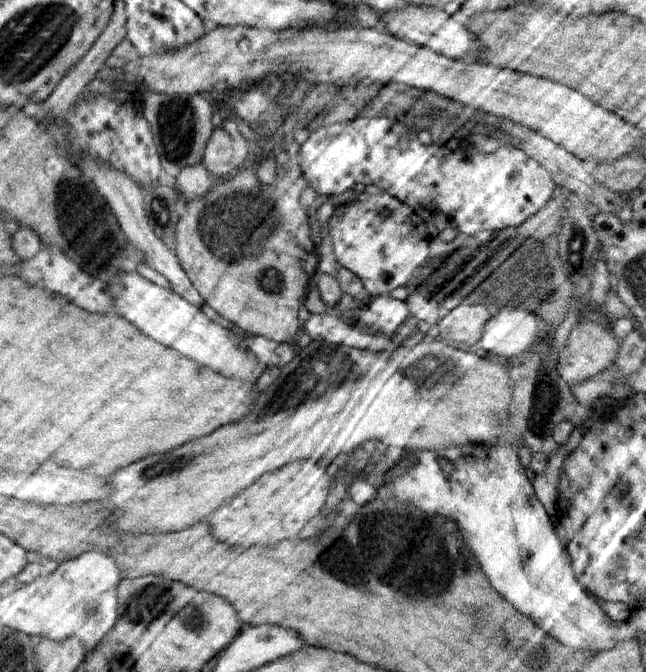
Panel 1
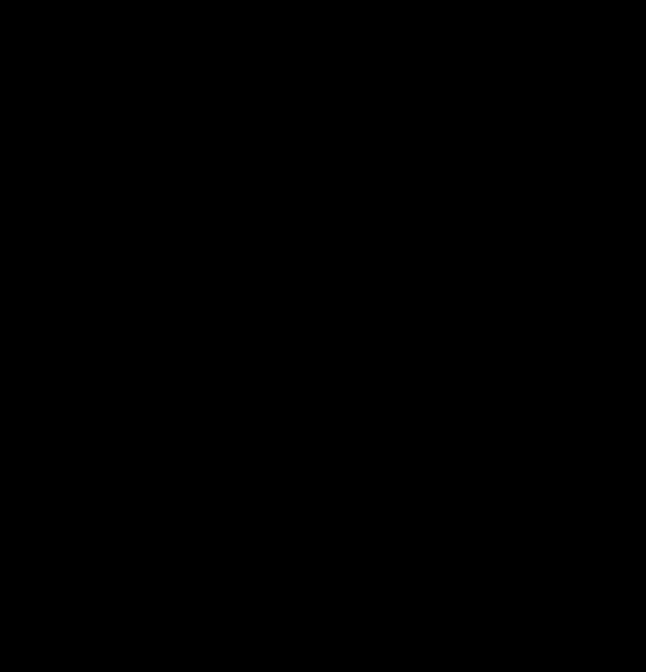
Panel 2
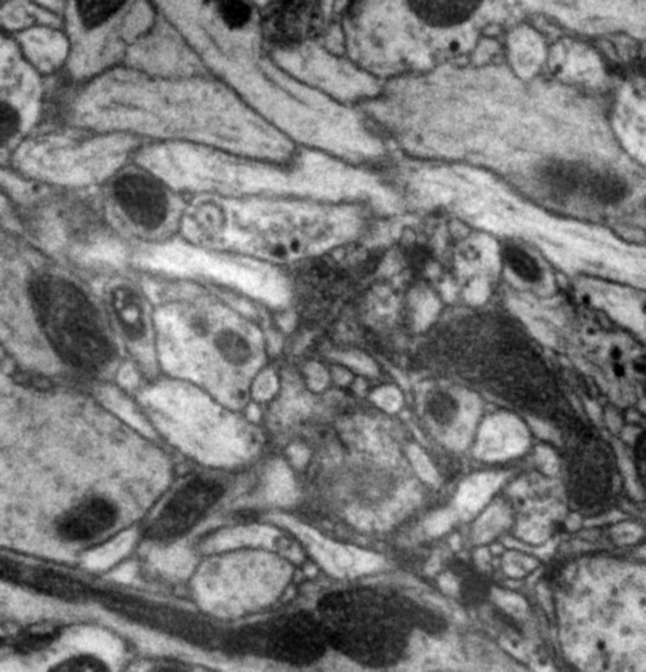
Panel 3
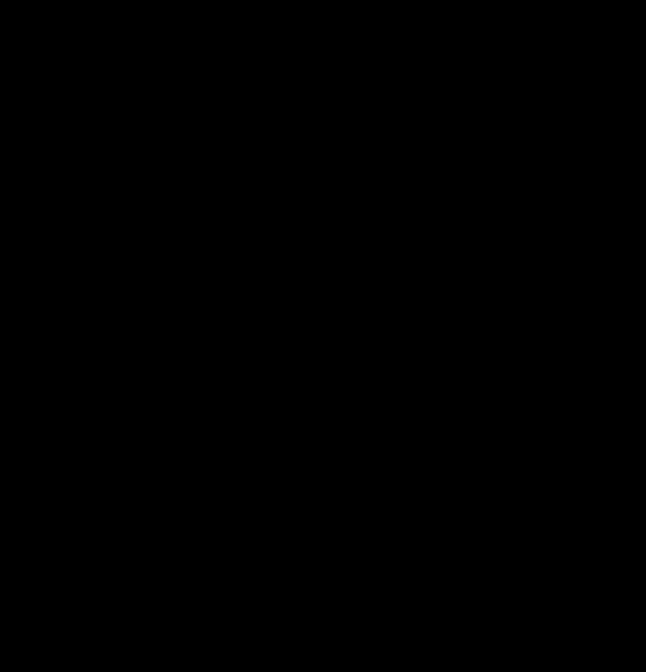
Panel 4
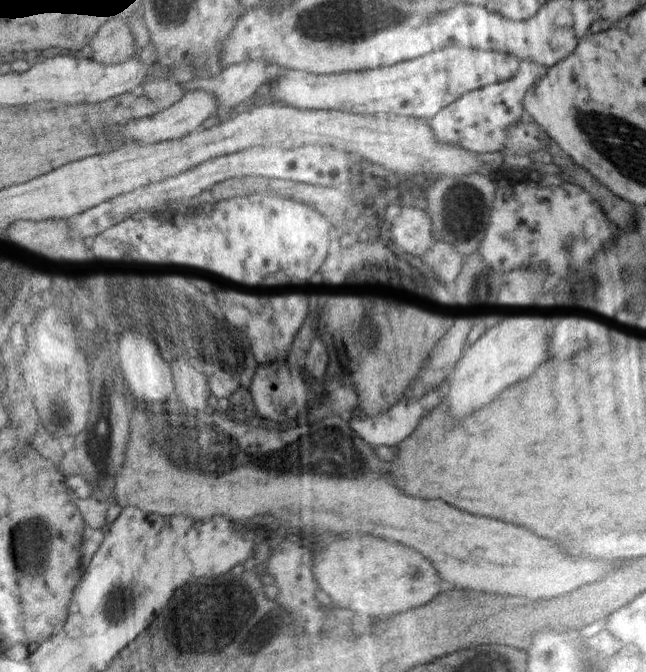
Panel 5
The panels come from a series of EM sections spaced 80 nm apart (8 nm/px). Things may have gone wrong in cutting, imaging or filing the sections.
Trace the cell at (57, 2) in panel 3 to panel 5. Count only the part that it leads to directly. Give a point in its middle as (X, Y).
(514, 5)

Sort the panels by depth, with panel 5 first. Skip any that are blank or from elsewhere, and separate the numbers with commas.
5, 1, 3

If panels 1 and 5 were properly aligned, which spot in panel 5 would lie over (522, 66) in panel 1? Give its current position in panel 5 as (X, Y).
(119, 142)

